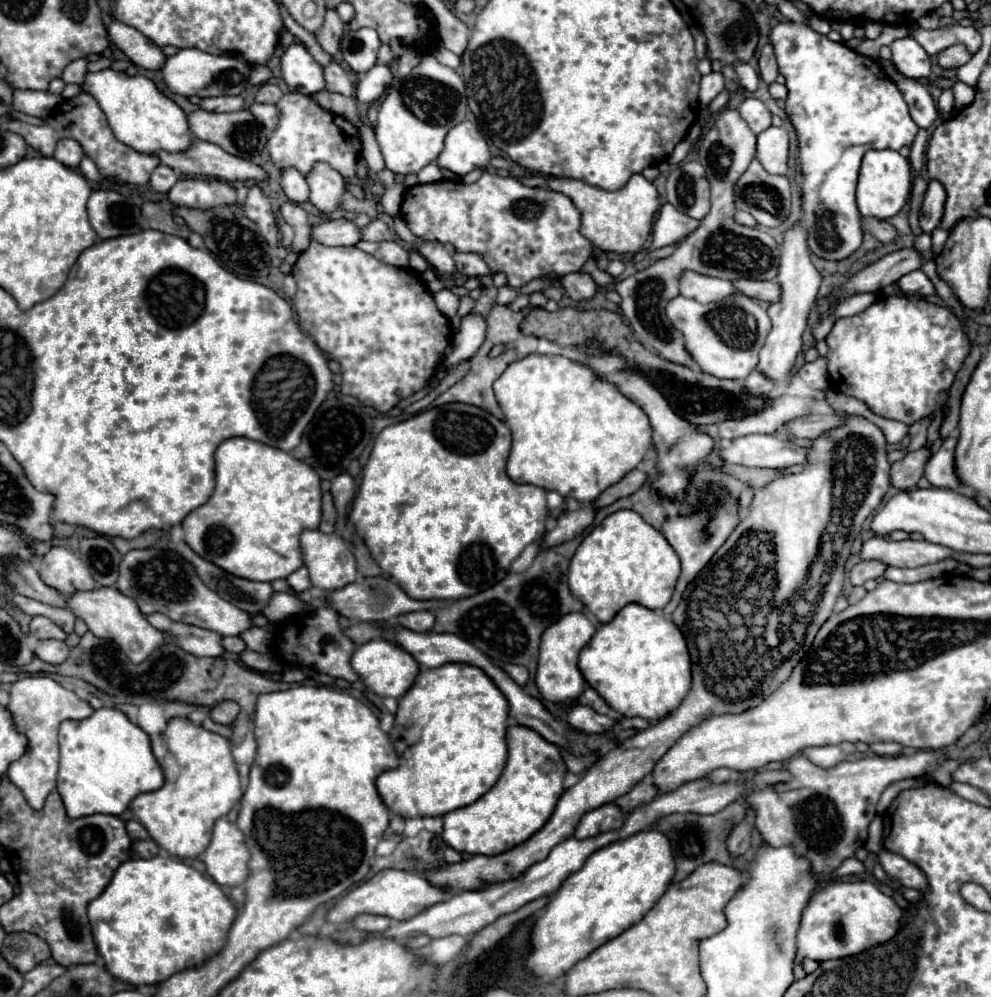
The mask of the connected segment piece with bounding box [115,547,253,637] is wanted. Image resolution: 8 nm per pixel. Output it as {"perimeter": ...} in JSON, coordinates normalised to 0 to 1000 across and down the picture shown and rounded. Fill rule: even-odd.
{"perimeter":[[[150,549],[142,553],[130,553],[122,563],[120,581],[116,587],[124,597],[130,597],[136,601],[140,611],[144,615],[166,615],[175,623],[193,625],[211,633],[217,633],[221,637],[241,637],[243,633],[251,631],[253,617],[237,609],[235,605],[225,603],[217,593],[209,591],[203,581],[199,579],[195,567],[191,563],[185,563],[183,557],[175,553],[166,553],[160,549]],[[187,569],[187,577],[185,577]]]}

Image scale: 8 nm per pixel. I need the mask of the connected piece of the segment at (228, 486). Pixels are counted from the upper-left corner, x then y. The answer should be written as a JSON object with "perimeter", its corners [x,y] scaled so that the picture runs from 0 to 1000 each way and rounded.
{"perimeter":[[[235,438],[225,442],[217,452],[217,480],[219,486],[211,503],[185,521],[187,545],[205,561],[245,581],[277,583],[290,581],[300,573],[306,567],[302,537],[306,531],[320,531],[324,521],[324,480],[316,468],[280,448]]]}

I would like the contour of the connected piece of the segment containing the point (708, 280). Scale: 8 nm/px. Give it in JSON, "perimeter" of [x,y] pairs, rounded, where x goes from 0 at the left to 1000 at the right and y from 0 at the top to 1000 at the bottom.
{"perimeter":[[[703,272],[687,274],[685,292],[689,298],[701,300],[705,304],[719,304],[719,302],[728,302],[740,294],[746,294],[738,282],[719,280],[715,276],[703,276]]]}

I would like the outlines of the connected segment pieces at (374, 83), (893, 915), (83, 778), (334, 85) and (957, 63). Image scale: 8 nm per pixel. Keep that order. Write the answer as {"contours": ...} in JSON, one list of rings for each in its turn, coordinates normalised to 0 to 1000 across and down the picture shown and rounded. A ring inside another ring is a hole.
{"contours":[[[[386,63],[378,65],[360,83],[360,101],[364,101],[364,103],[380,101],[395,81],[397,81],[395,69],[391,65],[386,65]]],[[[847,884],[826,892],[814,906],[804,936],[806,958],[822,964],[837,964],[865,958],[881,948],[899,942],[909,928],[907,908],[889,896],[879,884]]],[[[116,709],[98,711],[84,723],[64,723],[60,749],[58,793],[72,821],[96,815],[122,817],[140,795],[158,793],[164,787],[164,773],[152,753],[150,737]]],[[[332,63],[328,67],[328,89],[344,95],[356,95],[356,83],[348,71],[346,65],[342,63]]],[[[962,45],[958,49],[952,49],[946,55],[946,65],[952,69],[964,69],[974,65],[978,59],[980,59],[980,53],[972,45]]]]}

